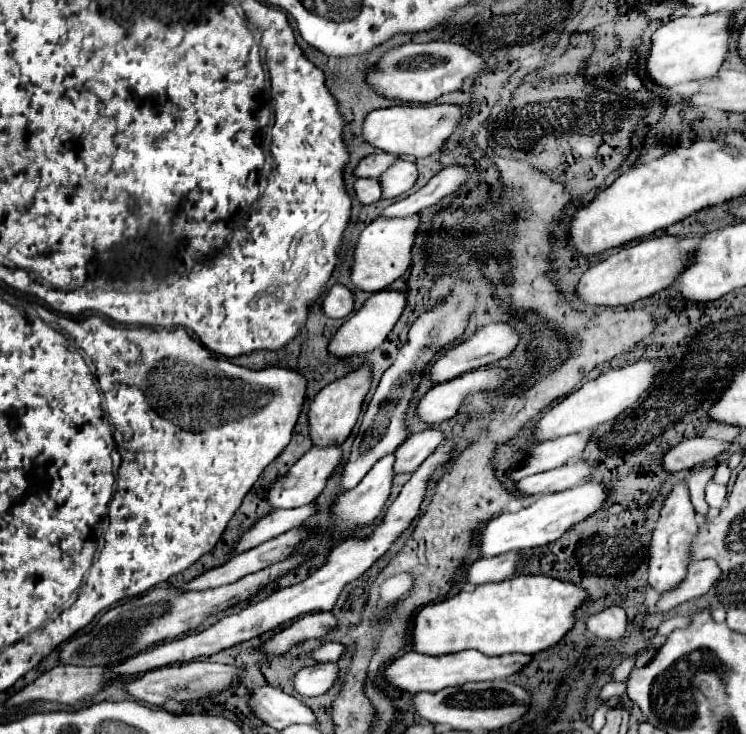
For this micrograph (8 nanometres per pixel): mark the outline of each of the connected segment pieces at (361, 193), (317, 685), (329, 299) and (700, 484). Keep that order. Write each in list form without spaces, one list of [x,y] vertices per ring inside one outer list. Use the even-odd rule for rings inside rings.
[[[357,179],[353,185],[353,191],[363,205],[379,201],[379,195],[381,195],[379,181],[375,181],[375,179]]]
[[[317,663],[313,667],[305,667],[293,677],[293,689],[297,695],[313,697],[323,695],[337,681],[337,665],[335,663]]]
[[[333,285],[321,299],[321,311],[331,319],[345,319],[353,311],[353,291],[343,285]]]
[[[705,465],[705,467],[699,467],[699,469],[691,475],[691,479],[687,481],[689,493],[691,493],[691,503],[695,505],[695,511],[697,511],[697,513],[707,513],[707,511],[709,511],[707,503],[703,501],[703,489],[705,489],[707,481],[713,479],[713,475],[715,475],[715,465],[713,465],[713,467]]]

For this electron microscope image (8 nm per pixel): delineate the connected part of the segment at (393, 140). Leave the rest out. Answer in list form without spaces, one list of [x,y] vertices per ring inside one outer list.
[[[397,105],[387,109],[375,109],[367,113],[363,121],[363,139],[365,143],[393,155],[405,153],[413,157],[427,157],[441,149],[443,141],[455,131],[459,119],[459,105]]]

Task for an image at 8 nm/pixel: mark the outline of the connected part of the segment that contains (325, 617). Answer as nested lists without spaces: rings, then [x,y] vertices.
[[[327,611],[309,613],[309,615],[301,617],[299,621],[291,623],[287,629],[273,635],[269,641],[265,641],[263,649],[265,649],[265,653],[279,655],[303,639],[325,635],[331,627],[335,627],[335,617],[331,613],[327,613]]]

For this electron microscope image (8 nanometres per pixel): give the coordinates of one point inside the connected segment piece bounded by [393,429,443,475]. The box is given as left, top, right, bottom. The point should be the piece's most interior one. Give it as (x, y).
(416, 448)

